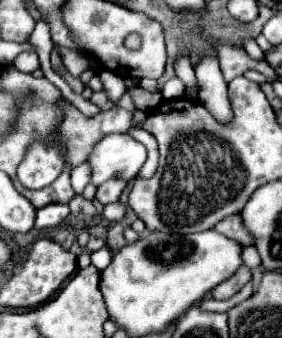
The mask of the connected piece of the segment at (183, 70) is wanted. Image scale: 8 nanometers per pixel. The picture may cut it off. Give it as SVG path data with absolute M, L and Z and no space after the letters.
M188 57L176 61L176 75L184 81L188 99L196 99L196 95L192 95L192 93L196 93L196 77L194 77L194 69L192 69L192 63Z

